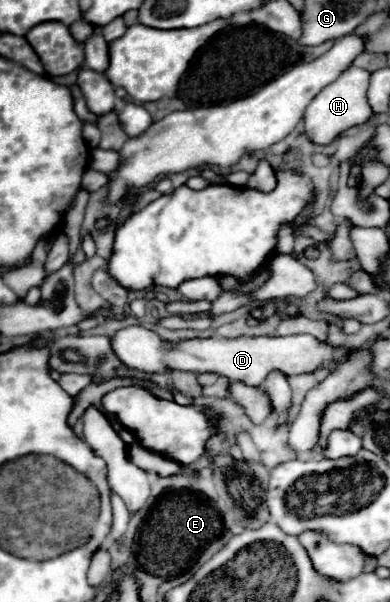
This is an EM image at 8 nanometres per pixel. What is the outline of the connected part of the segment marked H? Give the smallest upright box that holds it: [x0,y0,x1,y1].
[305,67,373,145]

